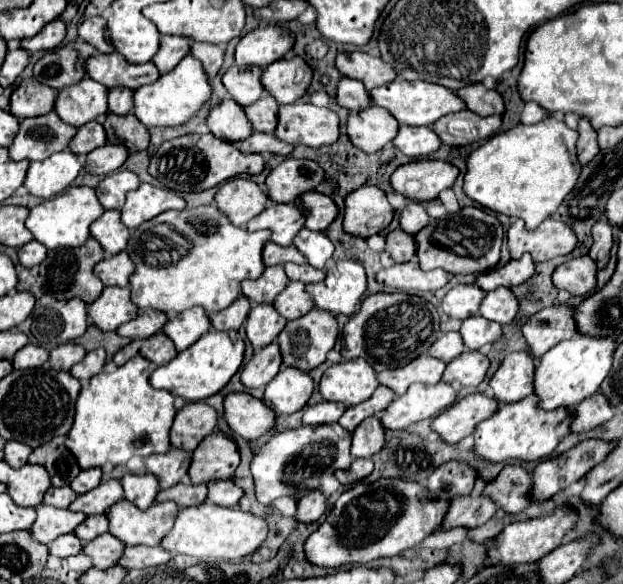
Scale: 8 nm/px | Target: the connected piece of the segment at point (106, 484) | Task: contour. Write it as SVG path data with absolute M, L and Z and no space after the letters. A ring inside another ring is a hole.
M109 479L109 481L103 481L93 491L79 495L69 505L69 511L81 511L85 515L97 515L97 513L105 513L105 509L109 509L113 503L117 503L121 499L123 499L121 483L117 479Z

